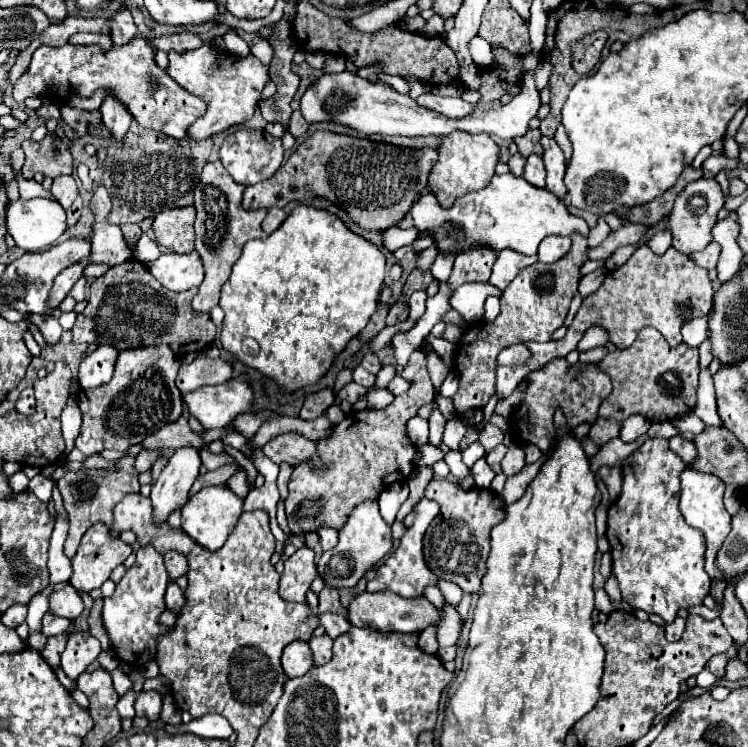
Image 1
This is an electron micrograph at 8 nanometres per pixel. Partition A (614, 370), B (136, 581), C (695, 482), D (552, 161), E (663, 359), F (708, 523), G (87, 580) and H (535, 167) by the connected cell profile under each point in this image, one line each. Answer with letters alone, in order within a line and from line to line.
A E
B
C F
D
G
H

